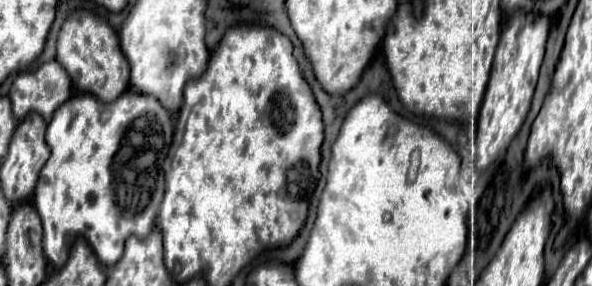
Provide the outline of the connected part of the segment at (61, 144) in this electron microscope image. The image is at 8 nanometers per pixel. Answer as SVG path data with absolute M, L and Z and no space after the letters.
M126 91L112 103L102 103L92 95L74 95L54 113L46 129L50 159L40 173L32 201L42 221L44 255L54 269L62 269L62 265L66 263L66 257L62 257L62 249L66 253L66 235L82 235L104 267L112 267L114 261L122 257L126 237L136 235L144 239L150 235L156 223L158 205L162 203L162 163L170 149L172 133L172 115L154 97L134 91Z

